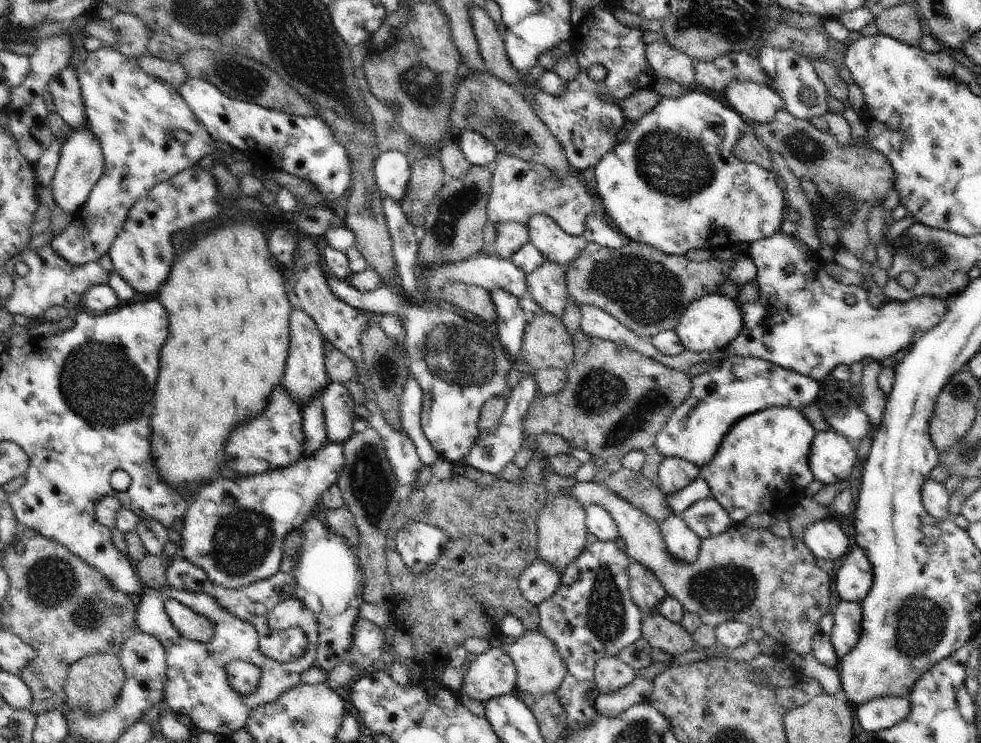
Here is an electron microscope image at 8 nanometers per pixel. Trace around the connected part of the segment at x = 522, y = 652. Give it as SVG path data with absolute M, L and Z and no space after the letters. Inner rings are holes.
M536 631L527 632L512 645L502 646L501 653L507 655L514 662L517 671L517 693L520 695L531 694L535 701L545 695L556 693L566 677L566 666L553 641Z

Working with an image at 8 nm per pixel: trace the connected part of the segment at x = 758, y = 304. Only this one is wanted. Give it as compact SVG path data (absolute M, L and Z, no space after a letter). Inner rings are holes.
M779 229L775 234L772 234L772 236L769 238L761 239L755 241L754 243L748 244L747 249L745 250L758 269L756 282L759 284L759 300L740 306L743 319L742 330L740 330L740 334L738 334L738 336L736 336L736 338L734 338L732 342L725 347L725 352L730 357L738 356L762 358L767 362L775 363L777 366L780 366L785 370L790 370L802 374L803 376L812 378L818 383L823 382L826 376L830 375L836 366L847 365L852 367L854 364L860 363L861 361L866 362L869 360L881 362L883 359L896 356L899 351L905 349L908 350L910 347L912 347L912 344L915 344L924 334L927 334L936 324L940 323L940 320L944 317L944 312L946 312L947 307L958 296L948 296L946 299L936 299L935 297L926 296L904 303L888 300L886 304L876 309L870 306L868 303L868 292L866 292L864 288L857 285L844 285L843 283L838 283L831 275L827 273L826 264L817 258L816 252L815 256L808 254L807 245L803 241L793 237L793 235L788 235L787 233L782 232L781 229ZM790 264L794 265L796 269L794 272L792 272L792 274L785 274L784 268Z

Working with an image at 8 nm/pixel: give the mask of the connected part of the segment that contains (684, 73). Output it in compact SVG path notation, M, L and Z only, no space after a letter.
M659 40L645 46L645 56L658 81L674 81L690 89L695 76L695 62L686 54Z

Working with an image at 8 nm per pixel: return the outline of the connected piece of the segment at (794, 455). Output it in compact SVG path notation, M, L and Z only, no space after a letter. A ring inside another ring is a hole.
M771 407L746 416L731 427L719 446L718 454L708 465L700 468L713 497L728 512L734 524L743 523L755 513L767 513L772 517L778 512L793 510L805 499L806 488L815 480L810 471L810 448L817 433L810 422L791 407Z

